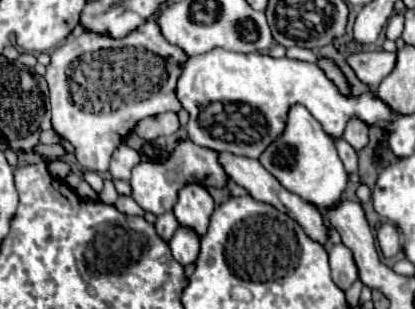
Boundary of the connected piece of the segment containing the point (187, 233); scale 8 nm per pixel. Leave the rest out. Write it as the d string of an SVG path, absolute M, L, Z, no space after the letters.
M180 227L174 233L174 237L170 239L170 249L178 263L182 263L182 265L194 263L198 257L198 249L200 249L198 233L190 227Z

